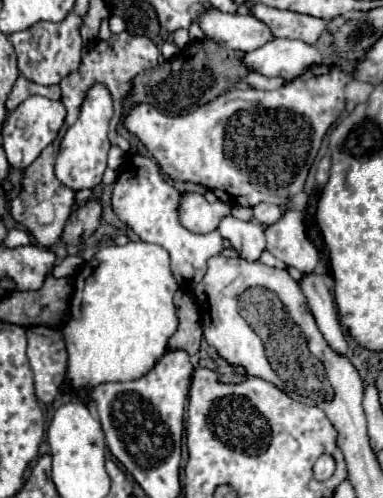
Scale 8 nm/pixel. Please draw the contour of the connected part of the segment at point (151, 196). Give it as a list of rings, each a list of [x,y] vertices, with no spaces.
[[[129,154],[127,164],[119,170],[119,178],[113,186],[113,212],[121,222],[125,222],[141,240],[163,246],[171,256],[171,272],[181,290],[193,290],[207,270],[207,260],[223,250],[223,238],[217,230],[209,234],[193,234],[181,226],[177,202],[181,202],[181,192],[167,184],[159,172],[153,158],[143,154]]]

